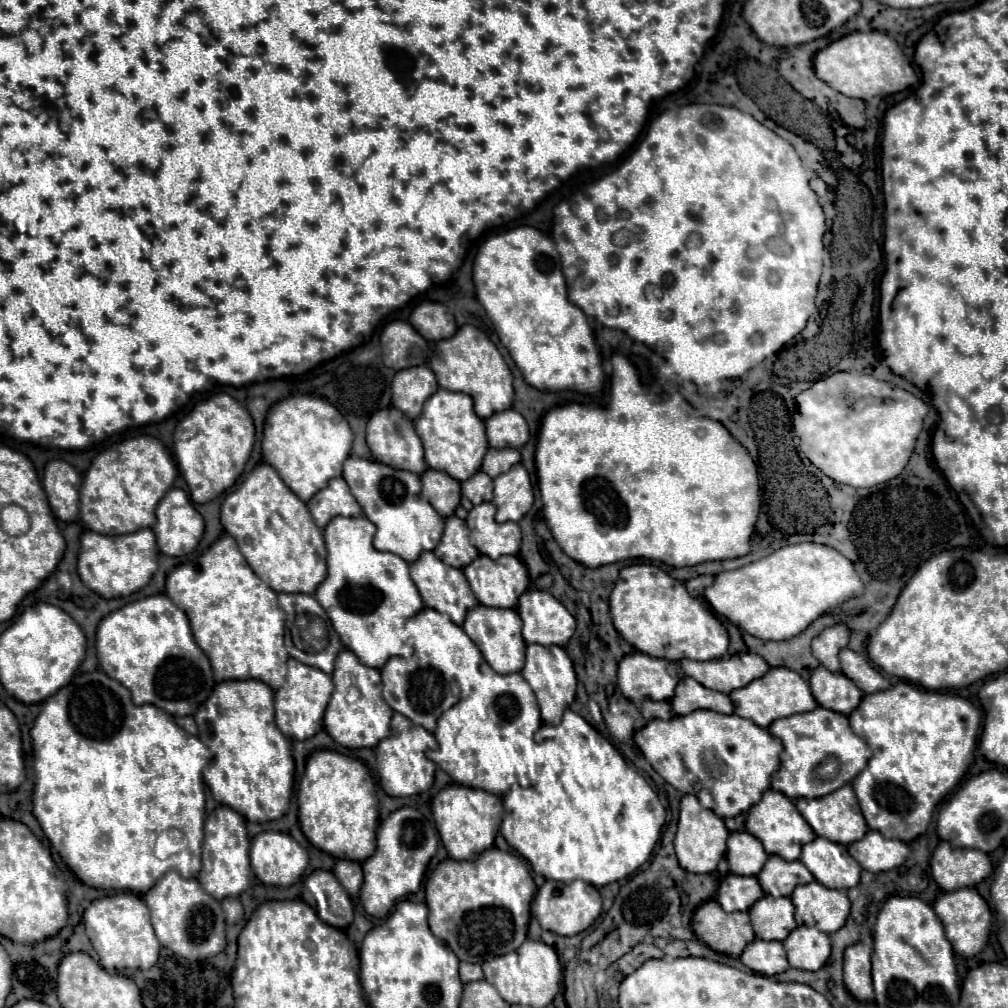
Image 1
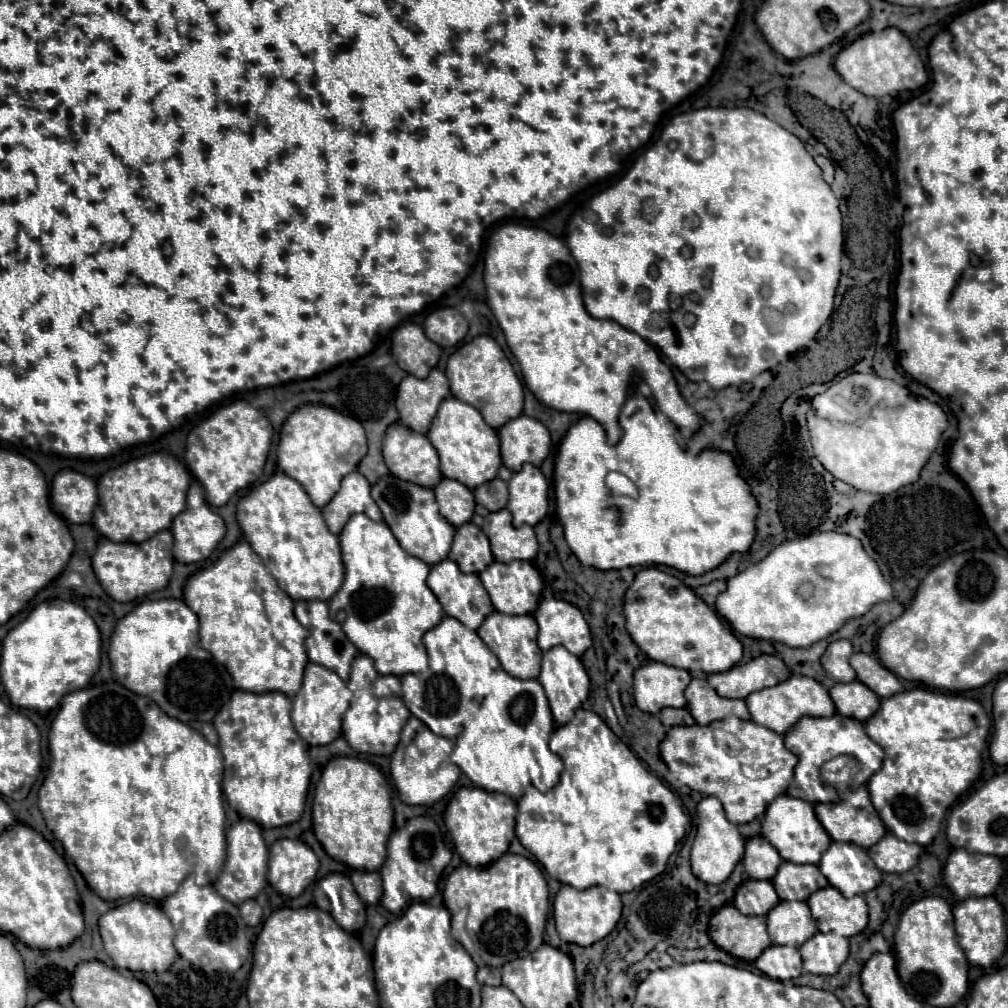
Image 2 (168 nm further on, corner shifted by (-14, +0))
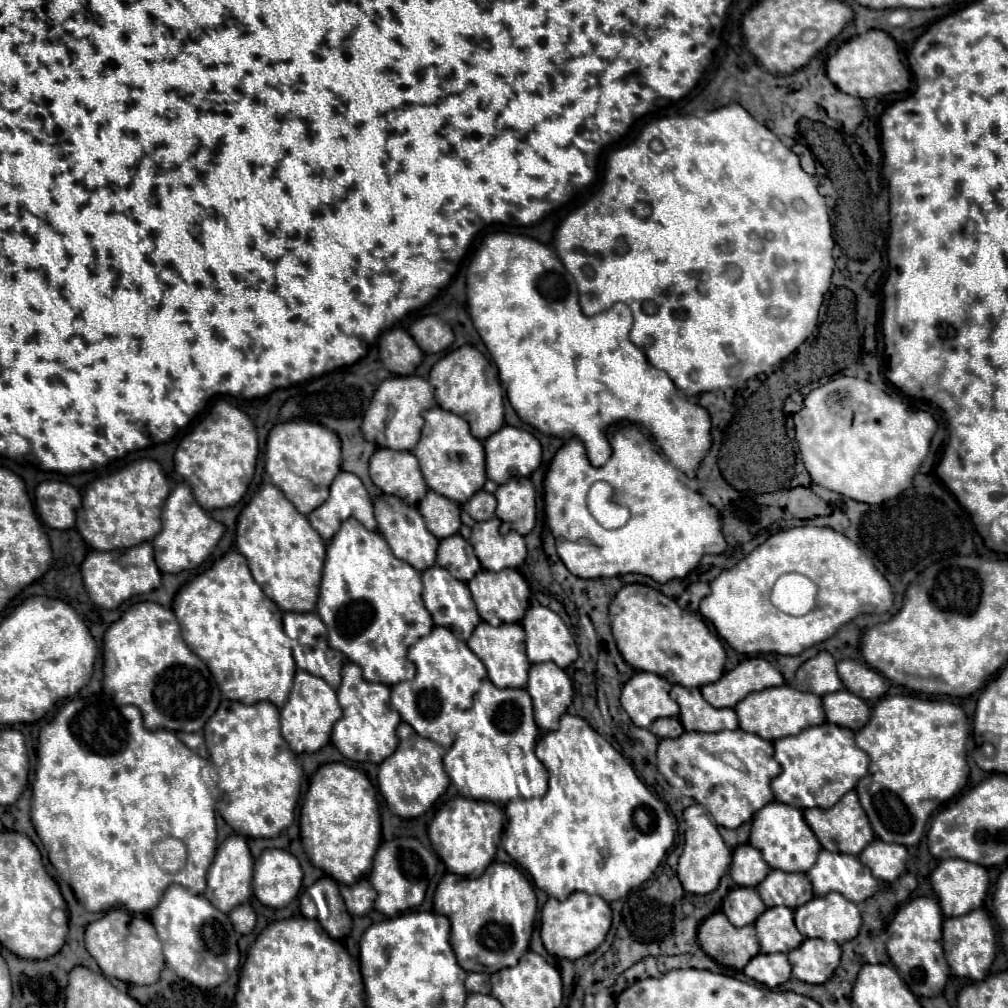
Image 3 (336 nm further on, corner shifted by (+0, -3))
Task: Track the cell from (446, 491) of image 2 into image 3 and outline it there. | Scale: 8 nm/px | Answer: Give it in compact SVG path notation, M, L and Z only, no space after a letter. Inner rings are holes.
M428 491L428 495L418 503L418 511L422 513L428 531L438 539L458 533L460 521L460 505L436 491Z

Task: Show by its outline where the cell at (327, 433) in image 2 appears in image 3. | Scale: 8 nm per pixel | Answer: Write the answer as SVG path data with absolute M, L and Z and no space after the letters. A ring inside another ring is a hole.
M292 419L276 425L268 435L266 473L270 475L270 481L284 491L286 499L304 515L308 515L328 499L330 485L340 473L340 463L342 441L336 431L320 423Z

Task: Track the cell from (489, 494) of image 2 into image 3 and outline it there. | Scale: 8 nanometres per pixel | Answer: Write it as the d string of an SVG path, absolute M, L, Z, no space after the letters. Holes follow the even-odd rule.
M480 489L476 491L476 495L472 495L462 509L476 521L484 521L484 519L492 519L494 517L494 509L496 509L496 499L492 493Z

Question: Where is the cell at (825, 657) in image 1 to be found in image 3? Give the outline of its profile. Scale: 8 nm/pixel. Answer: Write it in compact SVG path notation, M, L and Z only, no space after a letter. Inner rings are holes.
M820 651L816 657L808 659L796 671L792 687L798 691L812 691L814 695L824 695L842 689L842 681L836 673L836 661L828 651Z

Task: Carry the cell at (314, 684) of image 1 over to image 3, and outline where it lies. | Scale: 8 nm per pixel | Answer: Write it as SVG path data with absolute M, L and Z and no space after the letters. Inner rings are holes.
M296 666L296 677L294 677L294 687L290 691L290 697L286 705L280 709L280 725L282 725L282 737L290 745L294 753L314 753L320 747L324 747L330 741L332 725L336 719L340 719L342 711L336 699L336 691L324 683L324 679L310 675L306 671L298 671Z

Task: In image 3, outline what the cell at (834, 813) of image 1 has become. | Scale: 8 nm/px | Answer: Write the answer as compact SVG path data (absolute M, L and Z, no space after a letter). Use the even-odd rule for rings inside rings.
M856 791L846 793L846 795L844 795L834 807L830 807L830 809L820 809L820 807L804 809L804 819L808 821L810 829L814 831L814 835L816 835L818 841L822 843L822 847L828 849L828 851L840 851L840 853L858 855L858 853L874 839L872 827L870 827L870 823L868 823L868 817L866 817L864 809L860 807L860 801L858 801Z

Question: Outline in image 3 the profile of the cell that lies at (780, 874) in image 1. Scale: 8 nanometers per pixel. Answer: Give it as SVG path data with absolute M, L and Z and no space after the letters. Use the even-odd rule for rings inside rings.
M772 869L756 891L766 907L784 905L796 909L814 897L812 883L804 873L786 873L780 869Z

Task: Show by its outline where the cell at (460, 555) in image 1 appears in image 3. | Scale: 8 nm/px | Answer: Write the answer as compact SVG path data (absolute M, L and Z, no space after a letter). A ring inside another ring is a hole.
M450 535L448 539L440 541L438 547L438 559L436 563L450 571L452 577L460 581L470 581L480 571L480 561L474 555L472 545L460 535Z

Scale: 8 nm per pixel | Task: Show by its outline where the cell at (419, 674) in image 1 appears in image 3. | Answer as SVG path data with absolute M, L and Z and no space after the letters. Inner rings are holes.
M434 627L428 635L420 637L410 649L408 659L416 665L416 675L410 681L400 681L390 687L392 705L400 713L402 721L412 725L424 739L440 743L444 749L452 745L448 733L452 733L448 719L444 719L444 707L462 707L486 677L484 663L470 651L470 647L454 637L446 627Z

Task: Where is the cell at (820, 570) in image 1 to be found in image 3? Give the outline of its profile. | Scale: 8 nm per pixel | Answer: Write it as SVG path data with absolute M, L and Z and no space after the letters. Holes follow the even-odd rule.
M802 525L768 537L746 559L722 571L710 583L710 595L702 599L700 613L738 653L798 655L832 637L856 615L888 611L892 601L888 581L854 541L828 527ZM788 571L810 577L818 587L816 607L804 617L784 615L780 609L770 607L770 589Z

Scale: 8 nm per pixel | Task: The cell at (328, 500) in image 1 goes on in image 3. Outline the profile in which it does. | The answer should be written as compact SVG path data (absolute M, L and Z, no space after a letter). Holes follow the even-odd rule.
M340 471L334 483L330 485L330 497L326 499L324 505L320 505L308 515L308 521L328 543L336 535L340 523L348 517L358 519L368 531L376 529L372 501L362 481L356 475Z

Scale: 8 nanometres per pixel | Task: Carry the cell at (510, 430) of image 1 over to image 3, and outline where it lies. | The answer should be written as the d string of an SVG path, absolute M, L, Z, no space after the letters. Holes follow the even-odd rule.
M504 425L484 439L484 449L488 479L498 485L512 477L530 477L542 459L538 439L530 431L512 425Z

